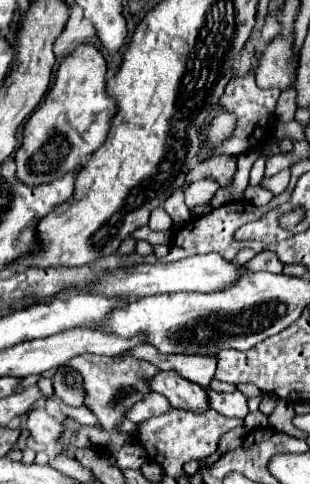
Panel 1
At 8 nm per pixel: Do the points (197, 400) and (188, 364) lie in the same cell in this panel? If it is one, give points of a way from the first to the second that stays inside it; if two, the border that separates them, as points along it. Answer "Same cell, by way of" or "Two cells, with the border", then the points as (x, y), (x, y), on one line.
Two cells, with the border (157, 370), (176, 371), (176, 374), (181, 375), (181, 377), (184, 377), (185, 379), (188, 379), (188, 382), (193, 382), (197, 385), (202, 386)

